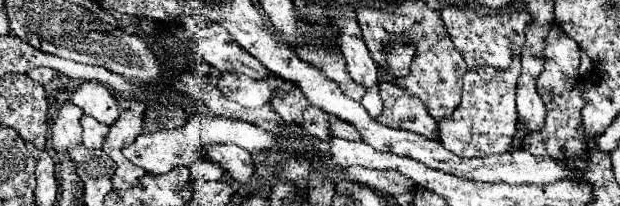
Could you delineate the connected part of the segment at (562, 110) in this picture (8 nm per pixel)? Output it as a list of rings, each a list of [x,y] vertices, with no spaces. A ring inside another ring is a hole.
[[[553,23],[549,29],[549,35],[545,39],[545,51],[543,51],[543,71],[537,77],[537,93],[541,95],[545,107],[547,107],[547,123],[541,131],[545,139],[529,139],[525,143],[525,151],[533,155],[549,155],[551,159],[569,159],[581,153],[587,147],[587,141],[581,133],[581,107],[583,107],[583,89],[585,79],[579,75],[579,45],[561,33],[559,25]],[[565,137],[565,139],[559,139]]]

